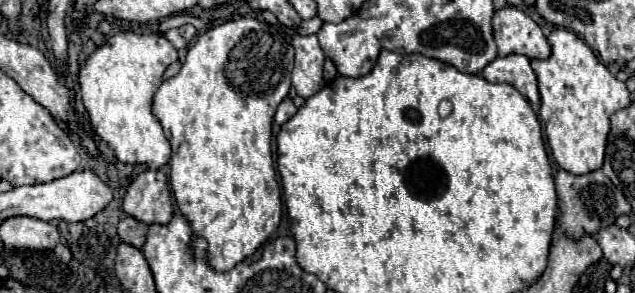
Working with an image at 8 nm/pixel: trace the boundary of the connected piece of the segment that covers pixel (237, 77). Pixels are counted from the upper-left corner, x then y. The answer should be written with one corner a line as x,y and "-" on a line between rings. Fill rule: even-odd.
243,16
239,20
223,22
211,30
207,30
205,34
201,34
189,46
179,74
165,80
153,98
153,114
159,118
163,132
165,132
167,140
171,142
171,148
173,148
173,156
171,156
169,166
171,166
171,188
175,194
175,202
177,202
179,210
183,212
183,216
191,222
195,236
201,236
209,242
209,264
217,272
231,270
235,264
239,264
241,260
251,256
277,230
277,226
281,222
283,204
281,204
281,190
279,190
279,182
277,182
277,174
275,174
275,166
273,166
273,156
271,156
271,128
273,128
273,114
275,114
277,106
287,98
289,88
291,88
291,64
293,64
291,40
293,40
293,36
287,34
285,30
281,30
281,26
271,26
271,24
261,22
257,18

